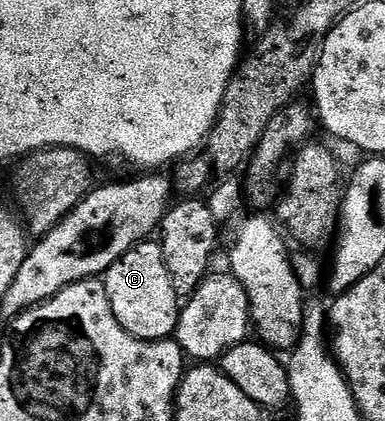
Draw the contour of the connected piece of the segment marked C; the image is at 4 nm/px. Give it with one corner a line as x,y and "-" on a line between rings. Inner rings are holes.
147,240
124,252
106,269
104,281
108,304
112,304
112,312
124,332
145,342
165,342
177,331
180,299
176,288
172,288
164,252
157,241

